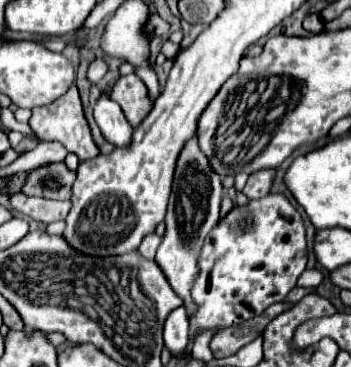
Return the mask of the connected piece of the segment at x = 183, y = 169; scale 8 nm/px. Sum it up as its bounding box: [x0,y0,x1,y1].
[155,137,223,317]

